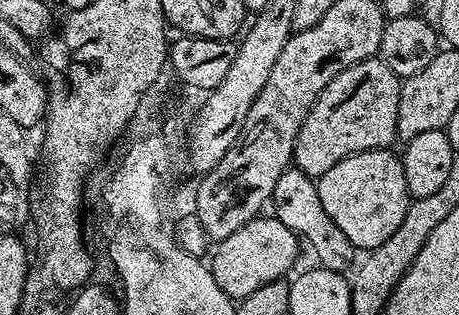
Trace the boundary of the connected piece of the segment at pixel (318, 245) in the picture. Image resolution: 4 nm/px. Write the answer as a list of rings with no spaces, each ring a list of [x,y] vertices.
[[[289,167],[281,175],[281,179],[277,179],[277,187],[273,187],[269,205],[270,208],[275,208],[272,209],[273,216],[281,223],[285,223],[285,227],[294,231],[306,244],[307,241],[311,244],[311,249],[315,252],[316,259],[319,260],[316,262],[322,268],[341,267],[346,270],[352,264],[353,247],[349,243],[349,239],[345,239],[341,227],[337,227],[337,223],[333,223],[333,219],[323,216],[316,178],[305,175],[300,169]]]

